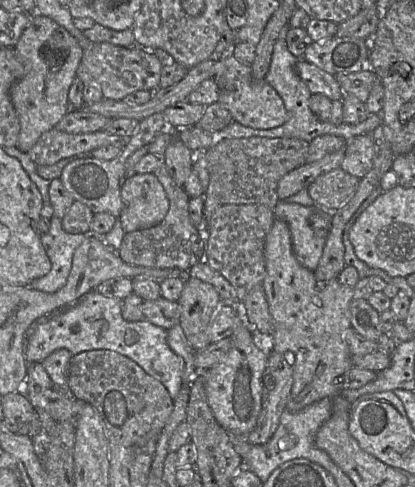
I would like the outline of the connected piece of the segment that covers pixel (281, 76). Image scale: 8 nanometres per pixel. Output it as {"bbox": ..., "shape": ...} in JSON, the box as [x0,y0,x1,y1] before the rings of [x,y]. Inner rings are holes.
{"bbox":[217,25,382,143],"shape":[[[289,25],[283,27],[275,42],[270,68],[265,77],[265,81],[270,84],[282,98],[288,112],[288,120],[282,126],[267,130],[250,128],[233,121],[219,135],[217,135],[217,138],[295,138],[310,143],[314,138],[322,135],[336,135],[344,140],[349,140],[357,135],[371,134],[382,124],[381,114],[369,115],[366,120],[358,124],[348,124],[344,122],[339,125],[334,125],[331,122],[320,121],[314,115],[310,108],[310,98],[312,93],[309,91],[306,84],[300,79],[296,71],[296,64],[299,61],[299,58],[294,56],[287,48],[286,34],[289,27]]]}

